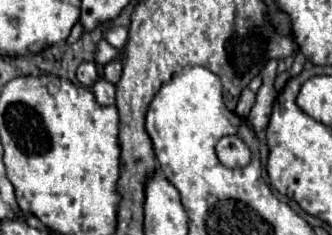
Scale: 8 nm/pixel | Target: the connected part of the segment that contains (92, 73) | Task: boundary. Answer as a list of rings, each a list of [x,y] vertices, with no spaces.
[[[86,61],[78,67],[76,71],[76,79],[84,85],[84,87],[92,87],[98,79],[98,71],[96,71],[96,65],[92,61]]]

